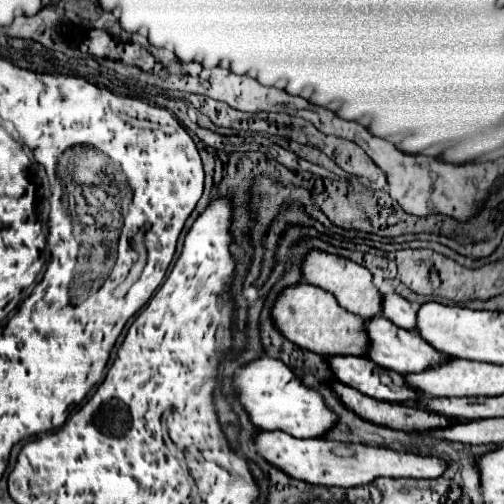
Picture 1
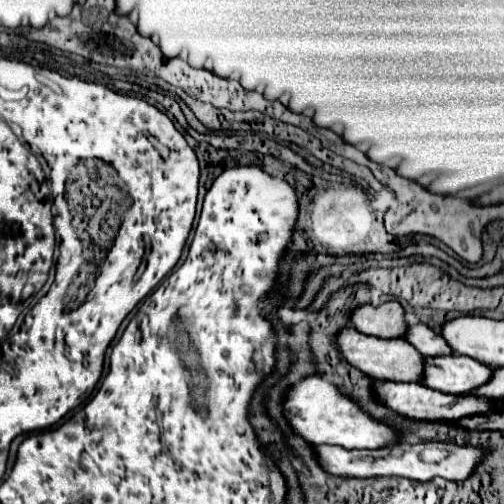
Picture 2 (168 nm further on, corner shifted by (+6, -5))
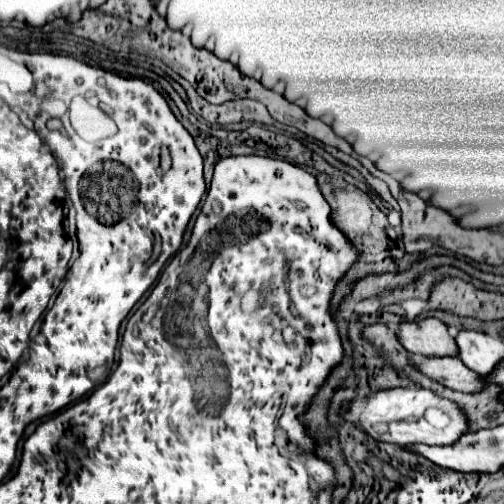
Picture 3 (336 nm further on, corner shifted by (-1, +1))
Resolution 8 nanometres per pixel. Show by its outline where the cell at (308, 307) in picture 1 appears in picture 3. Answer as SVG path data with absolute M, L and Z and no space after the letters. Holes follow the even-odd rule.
M429 356L429 358L411 358L413 368L431 378L437 384L443 384L461 392L477 392L485 384L479 374L471 372L459 358L455 356Z

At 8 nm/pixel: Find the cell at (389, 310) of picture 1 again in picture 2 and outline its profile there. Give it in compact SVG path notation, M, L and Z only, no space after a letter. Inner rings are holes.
M414 324L406 332L406 340L414 344L424 356L454 356L456 352L440 338L438 332L430 330L424 324Z

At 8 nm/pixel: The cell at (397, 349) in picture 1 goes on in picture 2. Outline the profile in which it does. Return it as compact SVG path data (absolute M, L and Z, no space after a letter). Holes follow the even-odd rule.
M428 356L422 384L460 396L476 390L476 386L484 386L484 382L492 378L494 370L496 368L468 356Z

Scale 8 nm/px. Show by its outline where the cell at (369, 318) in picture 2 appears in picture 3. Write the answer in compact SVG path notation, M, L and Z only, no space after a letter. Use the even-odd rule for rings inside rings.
M437 318L401 322L397 332L403 348L415 356L455 356L455 342Z

